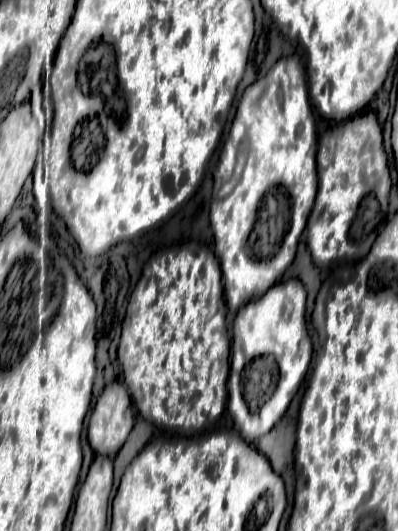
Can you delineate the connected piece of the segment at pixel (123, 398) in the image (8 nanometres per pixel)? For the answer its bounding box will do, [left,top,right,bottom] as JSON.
[87,381,133,457]

